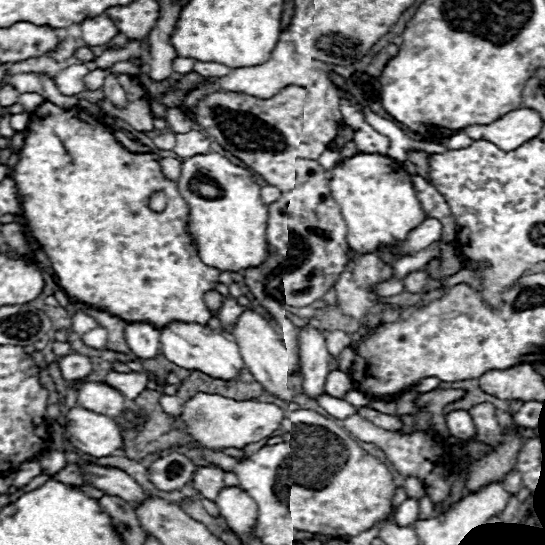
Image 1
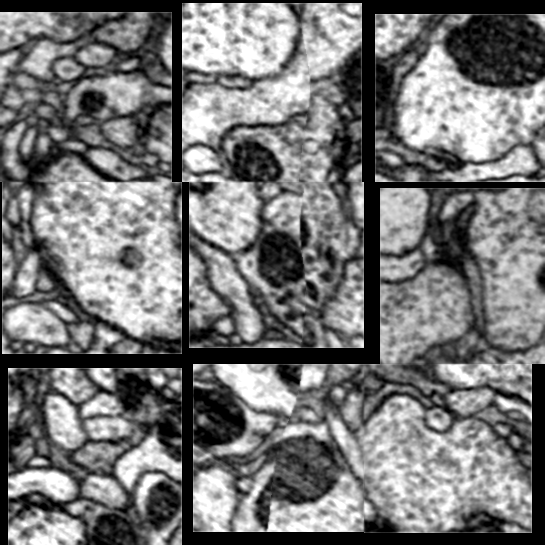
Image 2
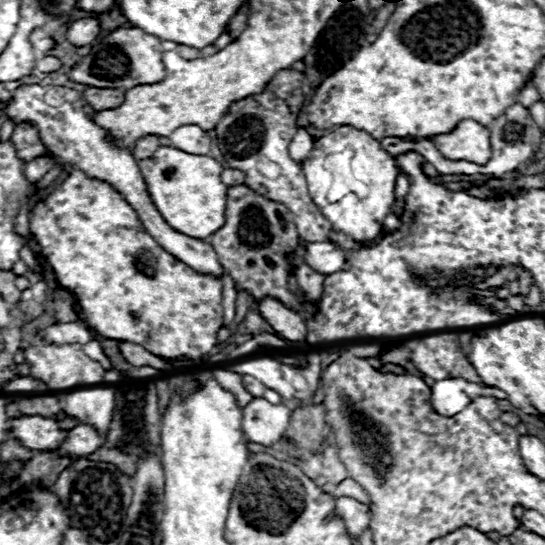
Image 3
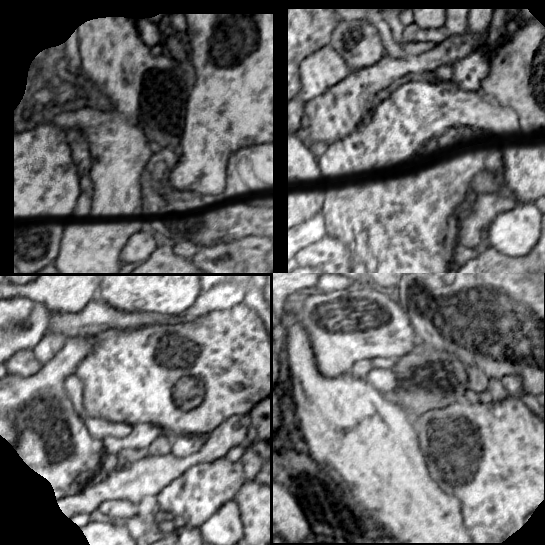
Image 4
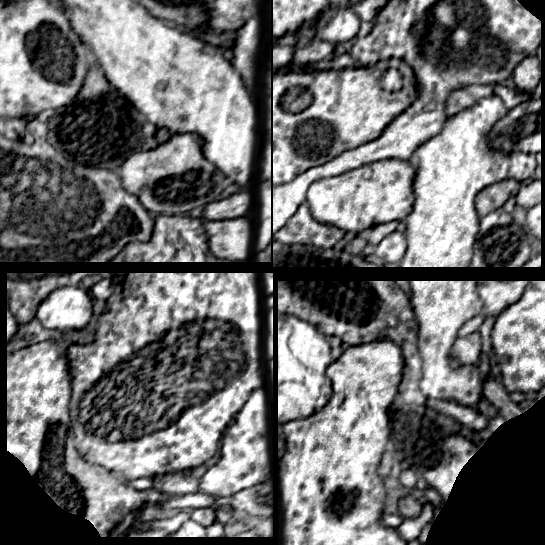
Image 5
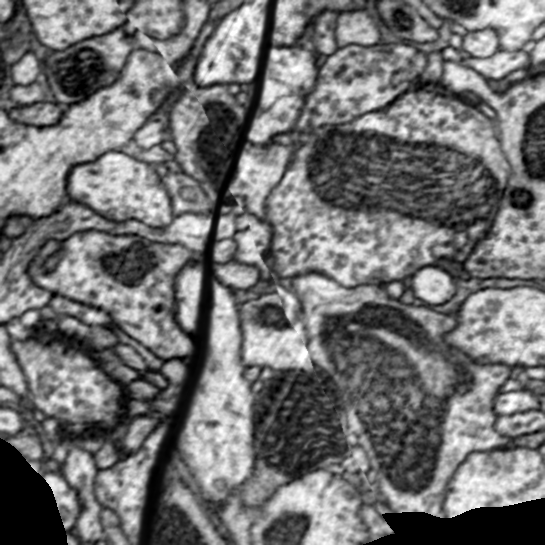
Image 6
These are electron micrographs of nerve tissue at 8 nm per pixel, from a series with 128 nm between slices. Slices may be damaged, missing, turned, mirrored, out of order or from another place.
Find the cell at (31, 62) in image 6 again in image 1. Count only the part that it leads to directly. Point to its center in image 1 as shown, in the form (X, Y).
(96, 31)

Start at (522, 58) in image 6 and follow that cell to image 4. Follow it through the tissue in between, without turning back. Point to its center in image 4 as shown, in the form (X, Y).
(480, 15)

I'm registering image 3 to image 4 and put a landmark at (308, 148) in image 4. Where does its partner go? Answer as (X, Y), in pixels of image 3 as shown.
(397, 174)

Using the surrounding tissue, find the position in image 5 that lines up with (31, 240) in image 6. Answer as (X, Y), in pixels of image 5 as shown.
(418, 90)

